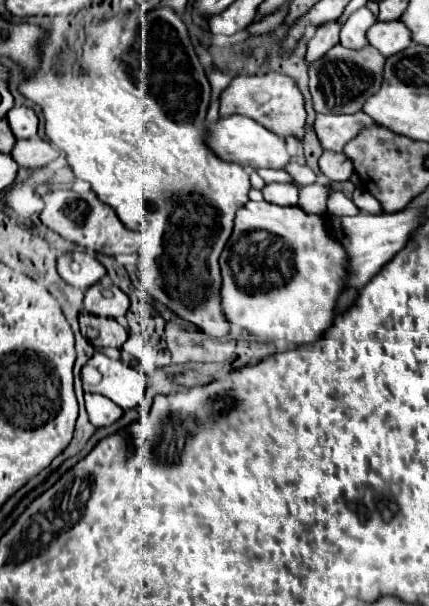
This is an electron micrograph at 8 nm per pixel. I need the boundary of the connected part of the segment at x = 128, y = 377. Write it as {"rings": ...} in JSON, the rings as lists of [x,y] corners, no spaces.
{"rings":[[[95,352],[89,360],[91,366],[95,366],[101,372],[101,382],[91,386],[85,384],[87,392],[97,392],[113,400],[123,410],[135,408],[145,398],[145,374],[139,372],[133,366],[123,364],[121,360],[111,360],[101,352]]]}

